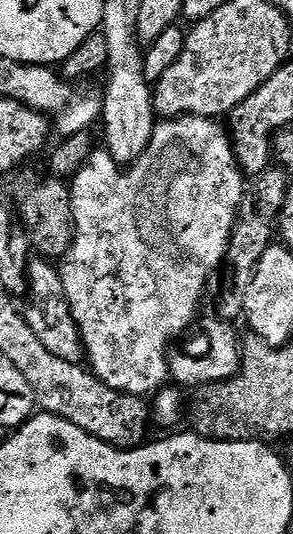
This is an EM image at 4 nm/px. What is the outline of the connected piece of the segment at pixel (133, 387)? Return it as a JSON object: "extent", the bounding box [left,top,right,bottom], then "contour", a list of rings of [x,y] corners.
{"extent":[59,116,247,398],"contour":[[[179,116],[162,119],[153,129],[153,138],[148,153],[140,157],[137,163],[128,170],[117,164],[115,158],[110,156],[108,151],[101,150],[101,153],[98,151],[86,163],[76,179],[72,181],[74,184],[71,184],[71,203],[75,235],[73,247],[64,257],[65,265],[60,265],[59,268],[63,290],[66,291],[71,312],[78,330],[81,332],[88,367],[93,375],[99,377],[107,386],[120,392],[149,398],[166,387],[167,381],[170,379],[171,347],[169,348],[169,343],[180,332],[185,332],[192,326],[193,319],[196,318],[197,311],[201,308],[201,299],[205,296],[205,287],[208,286],[209,279],[220,268],[223,268],[229,255],[229,240],[233,237],[233,228],[237,225],[237,214],[241,211],[241,203],[247,191],[247,177],[237,162],[237,155],[233,152],[233,141],[230,140],[228,131],[222,125],[220,128],[217,124],[220,123],[216,119],[207,116]]]}

